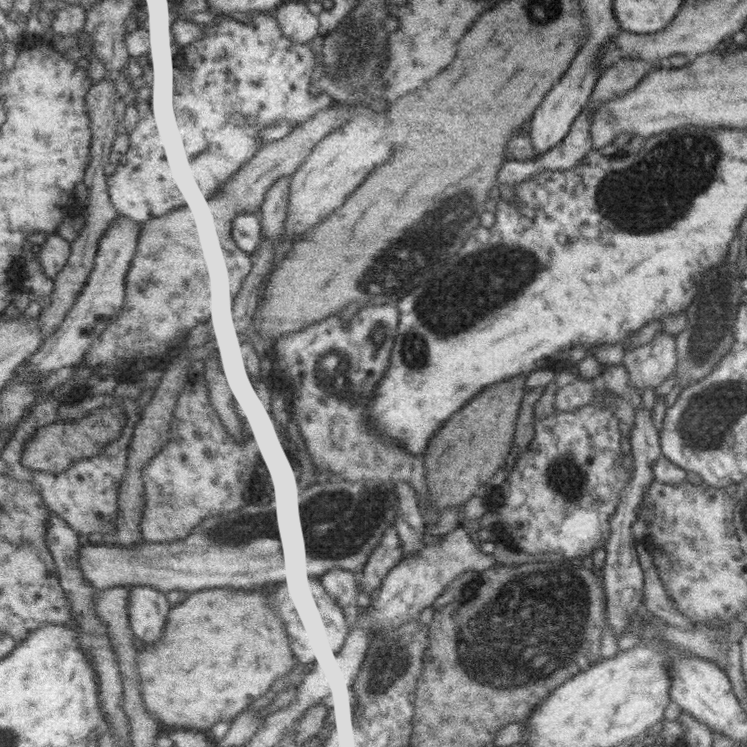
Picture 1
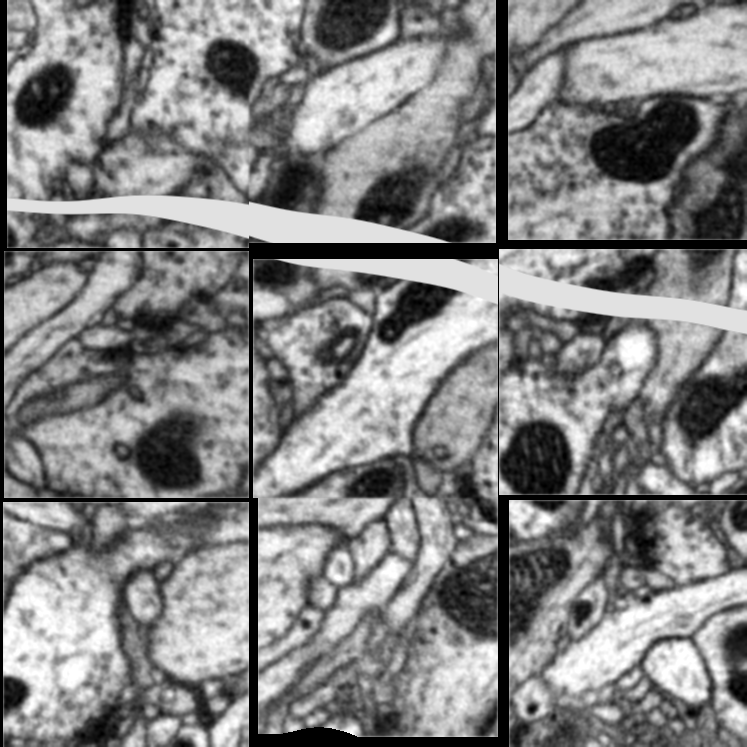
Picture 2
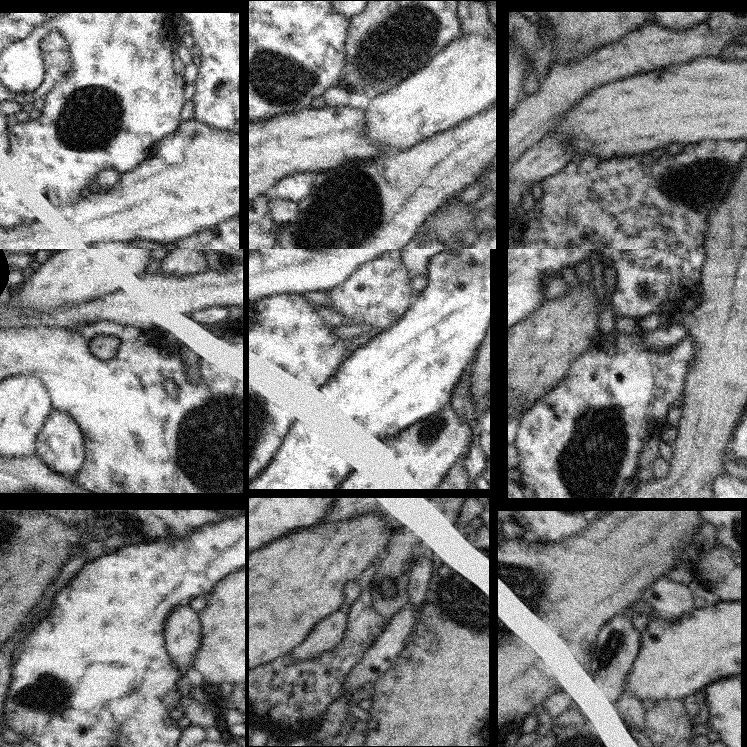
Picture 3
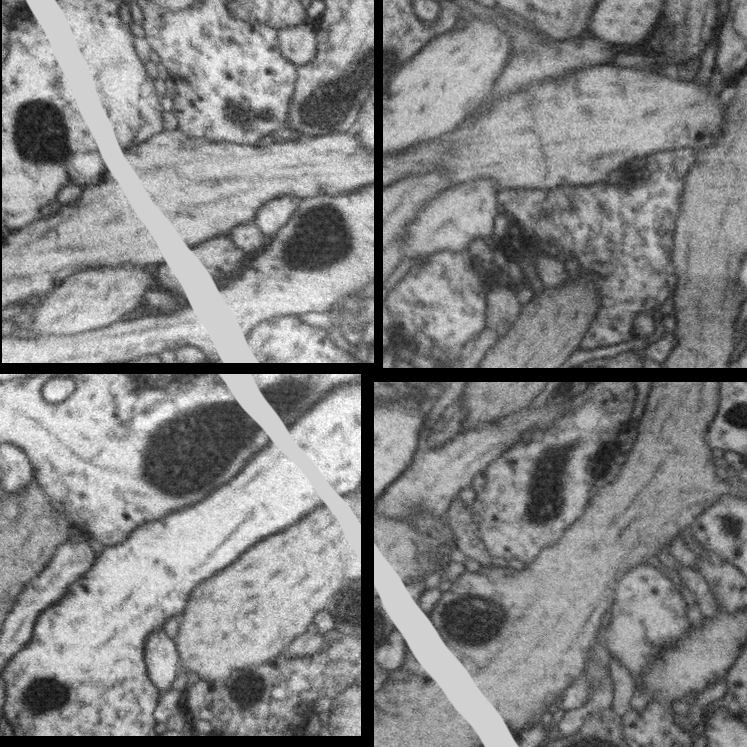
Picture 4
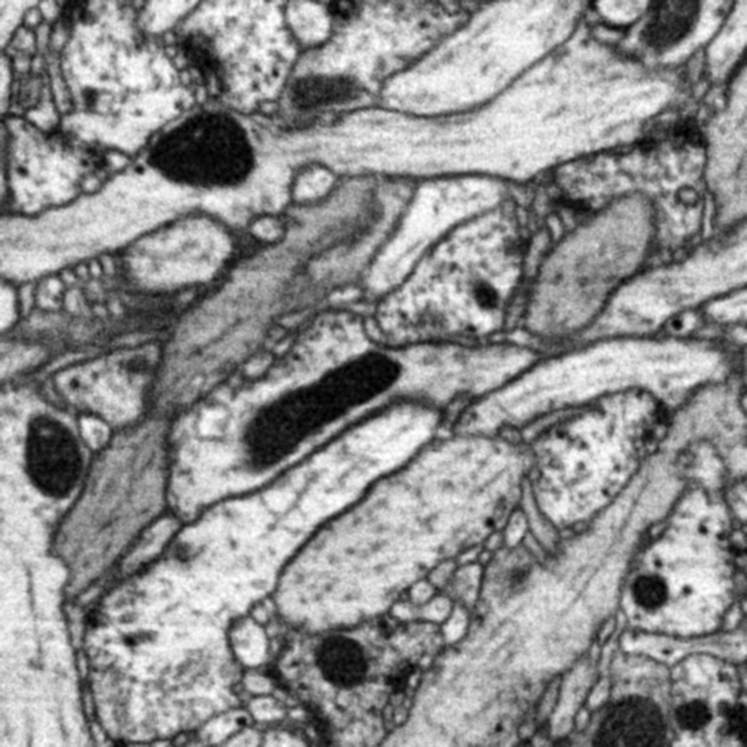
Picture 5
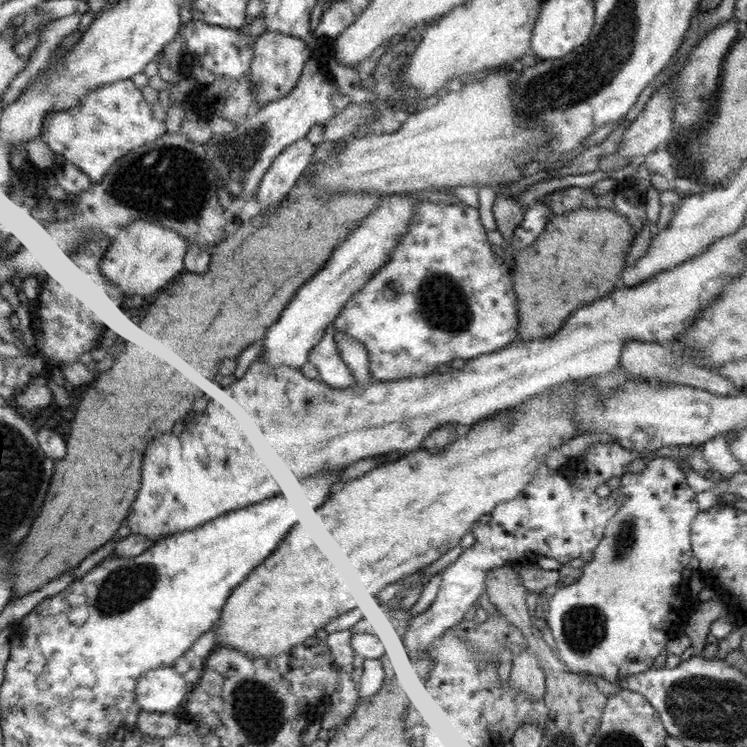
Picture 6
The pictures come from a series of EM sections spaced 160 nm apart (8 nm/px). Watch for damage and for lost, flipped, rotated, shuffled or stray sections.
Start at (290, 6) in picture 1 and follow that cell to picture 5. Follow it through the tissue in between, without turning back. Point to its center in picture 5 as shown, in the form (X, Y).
(311, 20)

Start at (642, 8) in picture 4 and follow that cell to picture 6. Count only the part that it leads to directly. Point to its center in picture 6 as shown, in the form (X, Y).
(564, 22)

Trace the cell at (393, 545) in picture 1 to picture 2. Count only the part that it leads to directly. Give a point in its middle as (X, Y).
(371, 546)

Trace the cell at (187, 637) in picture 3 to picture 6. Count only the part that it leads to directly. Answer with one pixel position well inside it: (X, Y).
(162, 691)

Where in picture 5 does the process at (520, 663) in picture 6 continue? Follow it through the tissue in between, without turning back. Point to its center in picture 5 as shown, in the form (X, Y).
(575, 686)

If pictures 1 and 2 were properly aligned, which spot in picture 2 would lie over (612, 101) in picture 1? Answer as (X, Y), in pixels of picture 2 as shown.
(611, 51)

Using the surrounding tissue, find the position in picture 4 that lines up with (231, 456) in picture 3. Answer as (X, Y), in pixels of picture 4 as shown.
(191, 470)

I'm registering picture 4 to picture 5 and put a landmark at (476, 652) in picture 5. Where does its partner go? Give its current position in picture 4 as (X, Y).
(402, 701)

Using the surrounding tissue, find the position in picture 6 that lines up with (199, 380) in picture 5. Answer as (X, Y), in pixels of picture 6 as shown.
(143, 411)

